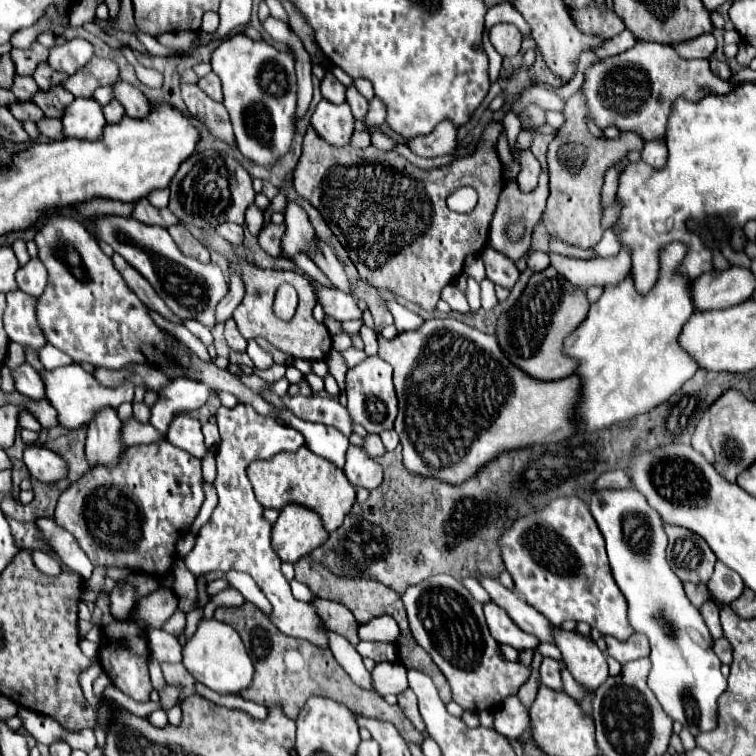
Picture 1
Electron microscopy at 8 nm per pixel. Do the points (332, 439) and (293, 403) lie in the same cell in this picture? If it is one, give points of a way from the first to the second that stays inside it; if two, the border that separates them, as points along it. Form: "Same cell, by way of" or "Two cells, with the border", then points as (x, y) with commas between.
Two cells, with the border (287, 408), (296, 417), (304, 421), (334, 426), (349, 437)

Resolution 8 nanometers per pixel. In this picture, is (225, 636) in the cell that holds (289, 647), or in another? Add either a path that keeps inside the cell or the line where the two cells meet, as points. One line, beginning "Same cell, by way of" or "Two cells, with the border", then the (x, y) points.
Two cells, with the border (214, 617), (218, 621), (228, 623), (228, 625), (231, 625), (238, 631), (253, 663), (254, 676), (252, 684), (245, 691), (241, 692), (240, 695)

